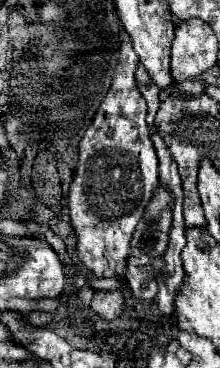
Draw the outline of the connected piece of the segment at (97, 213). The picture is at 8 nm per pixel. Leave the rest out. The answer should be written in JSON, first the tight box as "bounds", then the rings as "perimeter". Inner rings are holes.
{"bounds":[67,32,159,278],"perimeter":[[[123,32],[121,58],[119,58],[111,88],[105,94],[97,114],[93,116],[91,126],[85,130],[79,142],[79,164],[73,174],[69,196],[67,196],[71,226],[77,236],[77,256],[83,262],[83,266],[97,278],[123,278],[125,276],[129,252],[131,252],[133,230],[139,218],[143,216],[145,206],[149,206],[149,200],[159,186],[159,160],[157,160],[153,140],[151,140],[151,128],[145,120],[147,104],[135,84],[137,64],[139,64],[139,58],[129,42],[129,36]]]}

